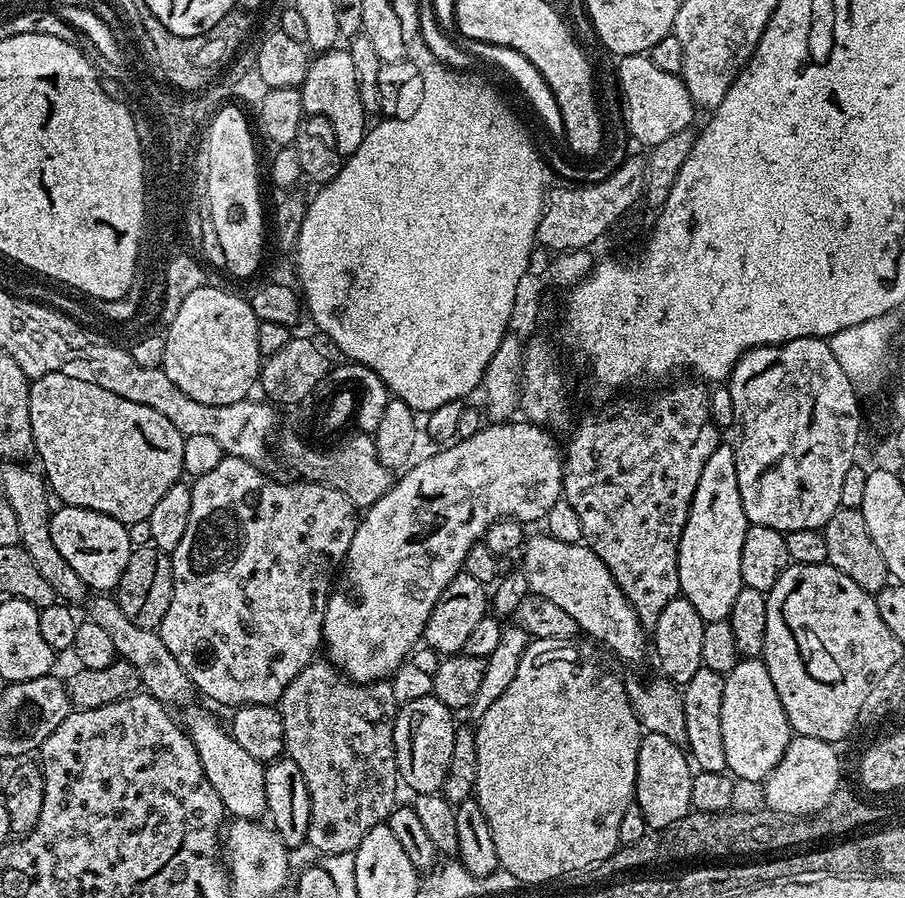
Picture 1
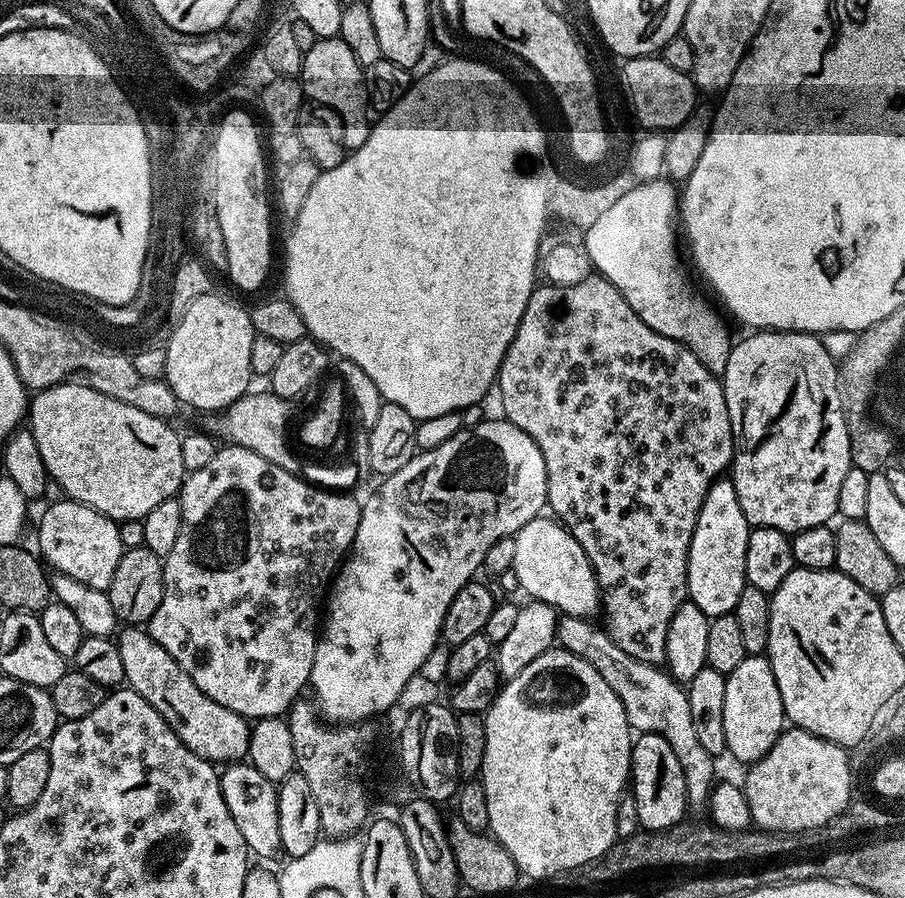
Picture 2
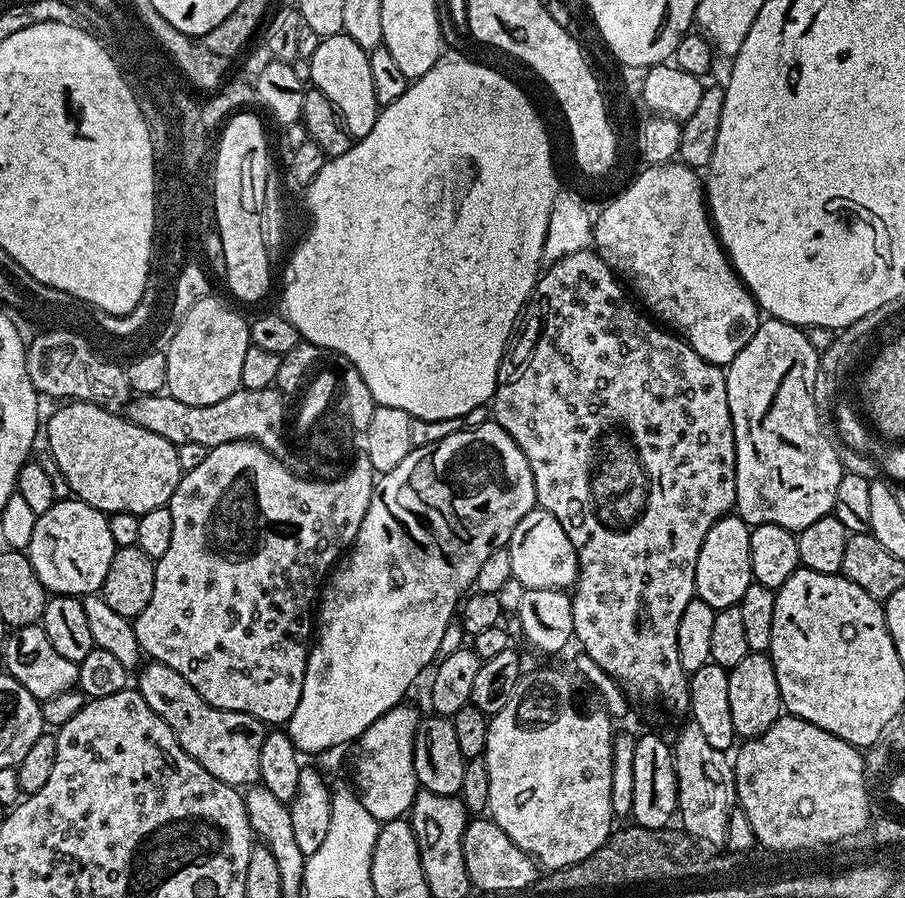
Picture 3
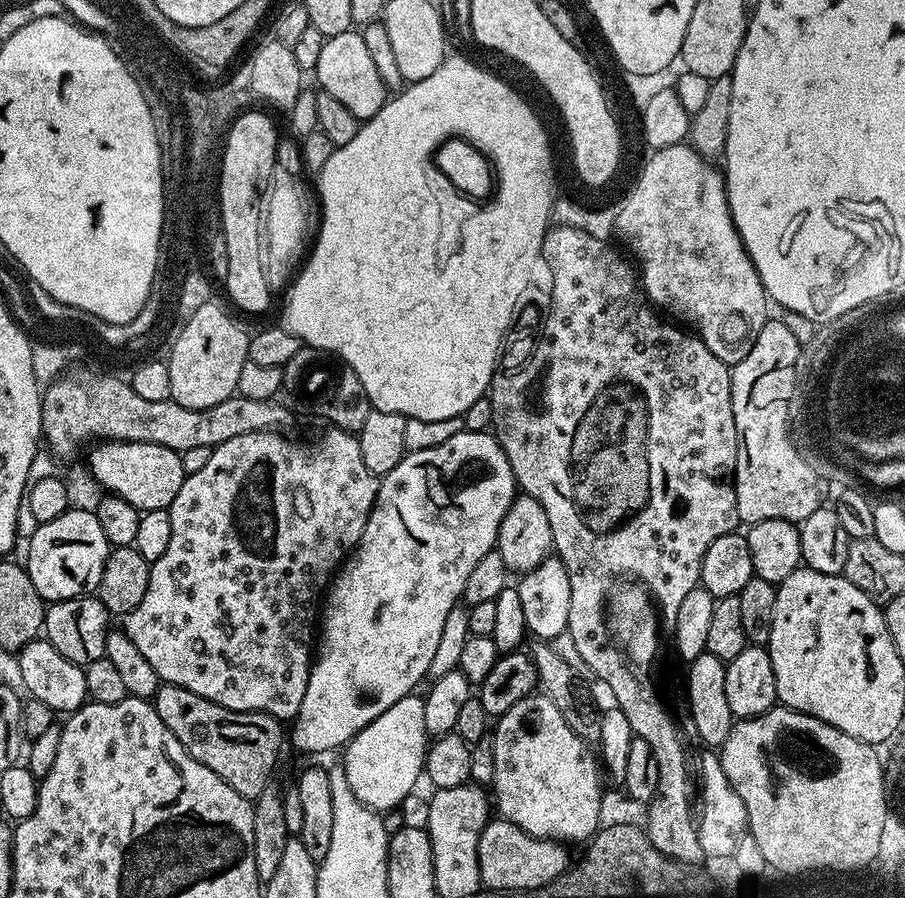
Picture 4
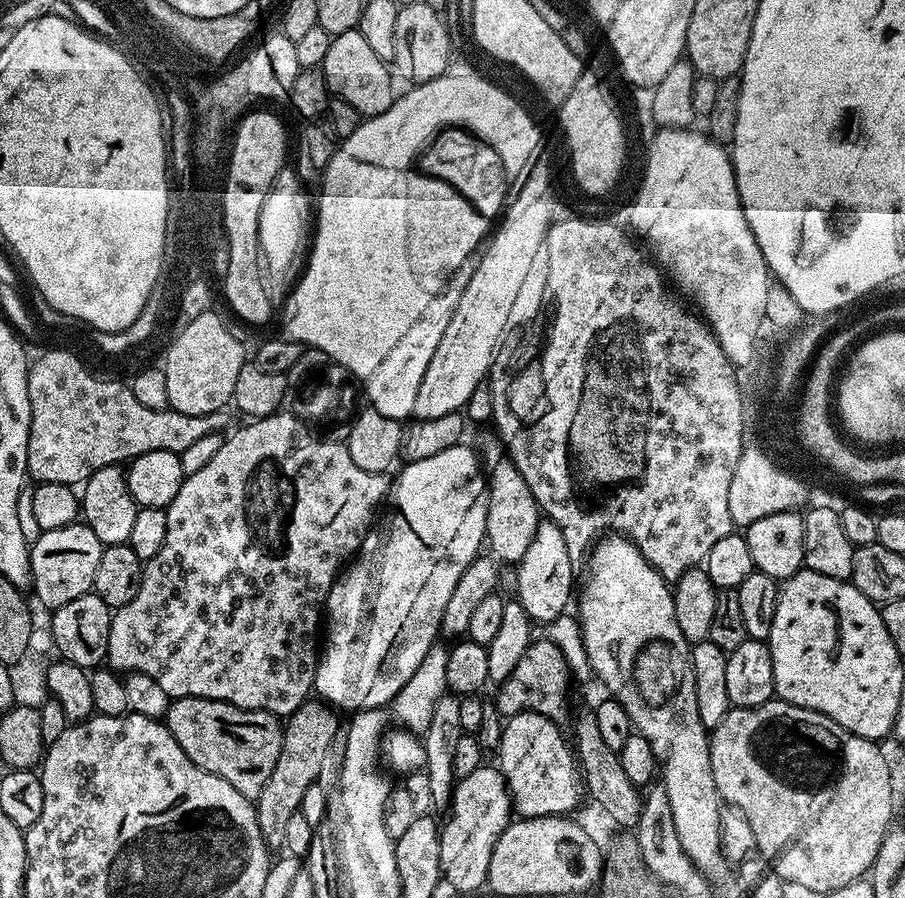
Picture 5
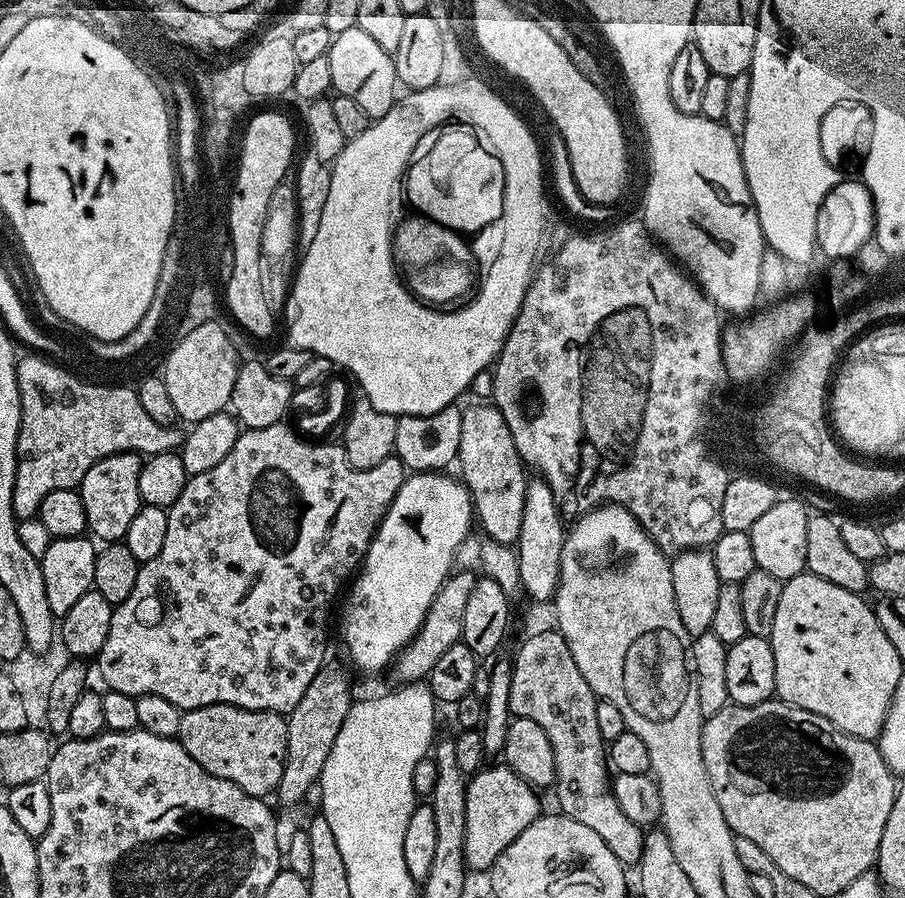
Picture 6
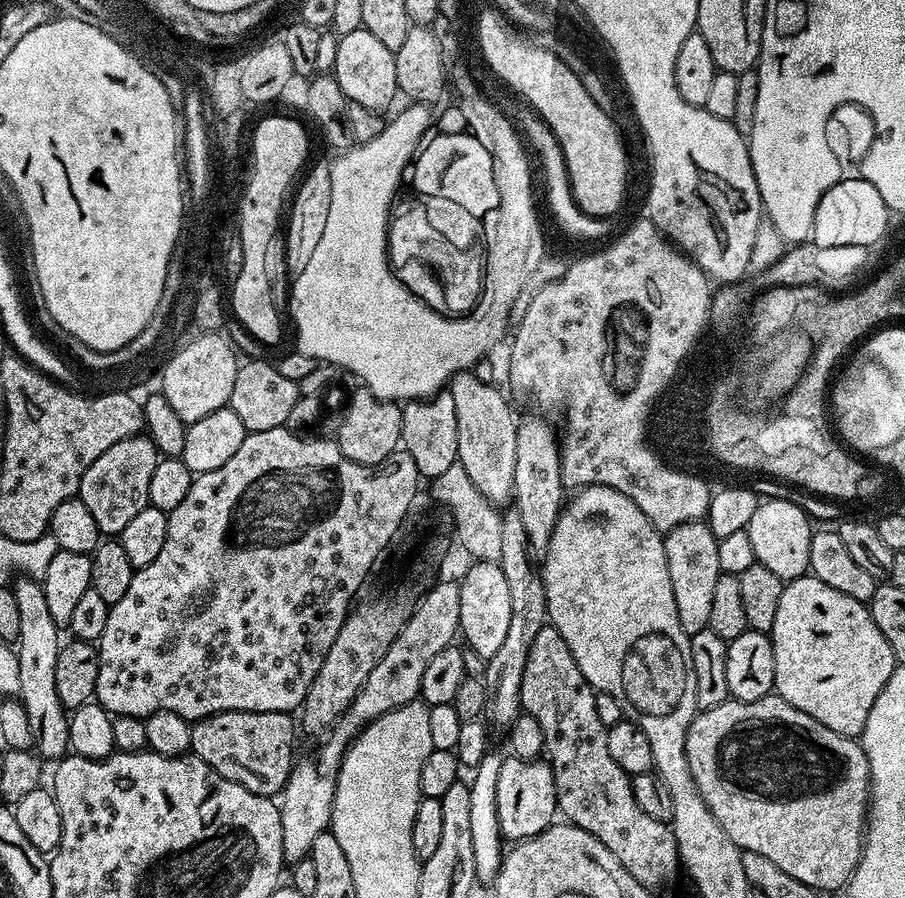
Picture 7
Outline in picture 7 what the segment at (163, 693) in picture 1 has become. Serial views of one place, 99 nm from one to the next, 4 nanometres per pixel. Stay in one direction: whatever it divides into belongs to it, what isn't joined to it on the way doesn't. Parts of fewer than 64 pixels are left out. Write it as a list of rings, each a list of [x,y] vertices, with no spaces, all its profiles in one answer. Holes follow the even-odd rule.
[[[220,712],[191,725],[191,751],[220,776],[272,798],[282,791],[292,772],[292,728],[294,732],[293,717],[287,712]]]

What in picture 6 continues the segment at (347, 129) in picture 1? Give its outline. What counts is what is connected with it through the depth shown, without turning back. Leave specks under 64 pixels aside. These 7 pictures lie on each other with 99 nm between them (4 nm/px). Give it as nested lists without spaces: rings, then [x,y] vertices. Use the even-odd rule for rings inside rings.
[[[355,27],[342,30],[342,34],[332,37],[332,44],[328,47],[328,61],[330,62],[330,78],[332,87],[337,93],[351,98],[366,110],[369,118],[379,118],[392,109],[397,103],[396,61],[393,53],[382,50],[366,30]]]

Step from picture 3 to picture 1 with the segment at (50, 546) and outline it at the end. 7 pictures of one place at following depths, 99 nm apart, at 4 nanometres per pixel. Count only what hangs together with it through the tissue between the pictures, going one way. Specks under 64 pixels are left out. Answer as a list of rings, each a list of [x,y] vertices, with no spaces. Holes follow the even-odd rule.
[[[57,507],[50,522],[50,538],[54,538],[54,546],[58,554],[66,558],[70,570],[74,570],[89,589],[100,594],[108,594],[115,589],[134,551],[127,524],[89,508]]]

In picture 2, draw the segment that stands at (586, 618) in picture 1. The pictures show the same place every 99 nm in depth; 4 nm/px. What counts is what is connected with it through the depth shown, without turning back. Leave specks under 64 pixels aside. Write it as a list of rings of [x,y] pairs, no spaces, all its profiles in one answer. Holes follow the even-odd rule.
[[[548,514],[535,516],[522,530],[518,530],[514,536],[514,562],[512,569],[518,576],[520,592],[525,597],[541,600],[555,608],[557,613],[566,616],[595,617],[598,612],[600,590],[596,587],[596,575],[592,569],[592,563],[586,558],[582,546],[573,538],[568,529],[559,520]]]

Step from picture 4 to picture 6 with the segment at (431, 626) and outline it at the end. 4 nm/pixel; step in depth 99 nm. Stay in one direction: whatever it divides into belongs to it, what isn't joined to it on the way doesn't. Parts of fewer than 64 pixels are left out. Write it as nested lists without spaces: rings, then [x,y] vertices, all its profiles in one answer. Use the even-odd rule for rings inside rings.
[[[443,471],[439,472],[417,472],[409,475],[404,481],[404,485],[398,490],[394,502],[389,506],[388,512],[384,515],[380,525],[376,527],[376,532],[372,535],[372,541],[368,547],[368,553],[364,556],[364,563],[360,565],[347,589],[348,601],[344,604],[344,617],[340,620],[340,632],[344,635],[344,648],[348,651],[348,656],[352,659],[352,664],[360,672],[380,672],[389,667],[395,661],[396,657],[409,642],[418,634],[422,622],[426,618],[426,610],[430,610],[430,602],[440,593],[440,587],[444,585],[450,573],[453,571],[452,555],[464,544],[464,539],[468,536],[468,531],[474,528],[474,513],[472,511],[472,496],[468,493],[468,487],[465,486],[463,479],[455,475],[444,476]]]

